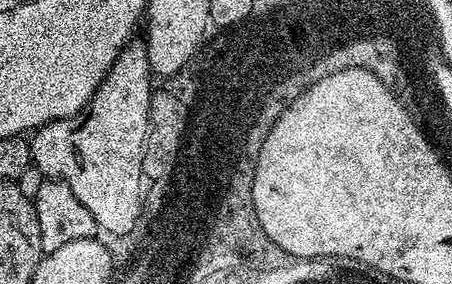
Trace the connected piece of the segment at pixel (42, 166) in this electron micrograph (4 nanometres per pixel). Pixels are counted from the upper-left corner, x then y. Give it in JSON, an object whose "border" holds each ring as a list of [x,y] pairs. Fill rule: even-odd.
{"border":[[[133,39],[129,41],[127,47],[118,55],[118,59],[110,67],[110,71],[106,75],[106,79],[96,88],[96,94],[88,103],[88,108],[83,114],[84,122],[79,125],[79,120],[69,119],[66,121],[51,121],[48,125],[42,126],[31,134],[30,144],[32,147],[32,163],[33,166],[44,173],[45,178],[64,181],[70,187],[70,191],[74,191],[74,195],[78,195],[78,203],[82,203],[82,207],[86,207],[86,211],[90,211],[90,215],[94,215],[97,226],[101,230],[104,229],[108,233],[121,233],[127,235],[137,225],[141,224],[142,214],[146,209],[146,178],[144,175],[144,146],[148,139],[148,117],[150,115],[150,107],[152,106],[152,95],[154,92],[154,74],[150,67],[150,59],[148,58],[148,46],[143,40]]]}

